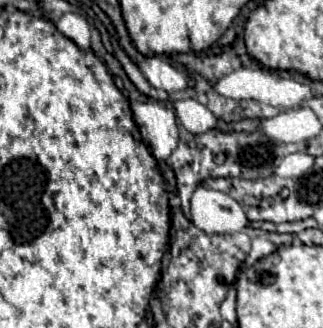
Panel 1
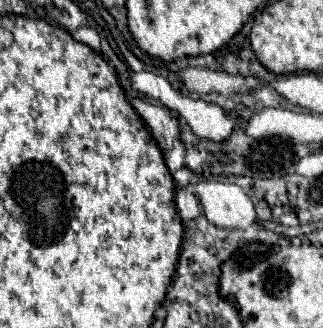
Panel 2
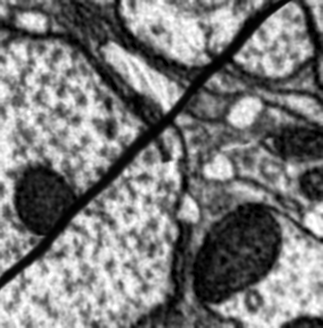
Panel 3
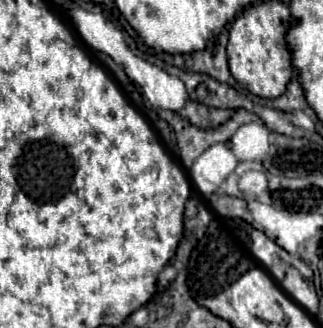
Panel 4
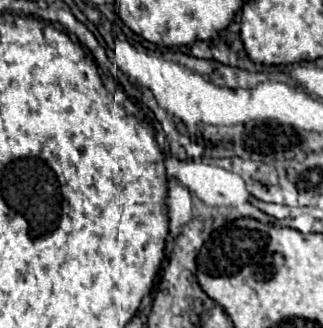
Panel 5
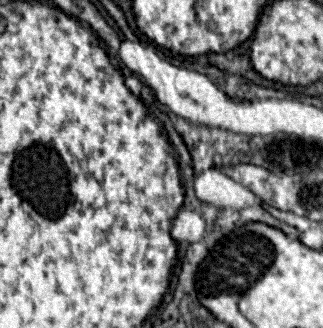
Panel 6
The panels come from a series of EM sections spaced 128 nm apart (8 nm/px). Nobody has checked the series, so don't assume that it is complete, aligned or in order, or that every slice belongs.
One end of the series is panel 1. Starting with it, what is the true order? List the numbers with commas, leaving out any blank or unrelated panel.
1, 2, 5, 6, 3, 4

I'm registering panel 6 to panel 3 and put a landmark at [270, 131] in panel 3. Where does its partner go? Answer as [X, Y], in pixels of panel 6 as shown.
[285, 141]

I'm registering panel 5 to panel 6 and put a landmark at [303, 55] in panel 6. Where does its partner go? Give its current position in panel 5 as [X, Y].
[292, 38]

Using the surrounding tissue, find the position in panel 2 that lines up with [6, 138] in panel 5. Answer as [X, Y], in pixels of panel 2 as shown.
[16, 137]

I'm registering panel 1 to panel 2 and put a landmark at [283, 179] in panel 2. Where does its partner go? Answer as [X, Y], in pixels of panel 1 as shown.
[273, 175]

